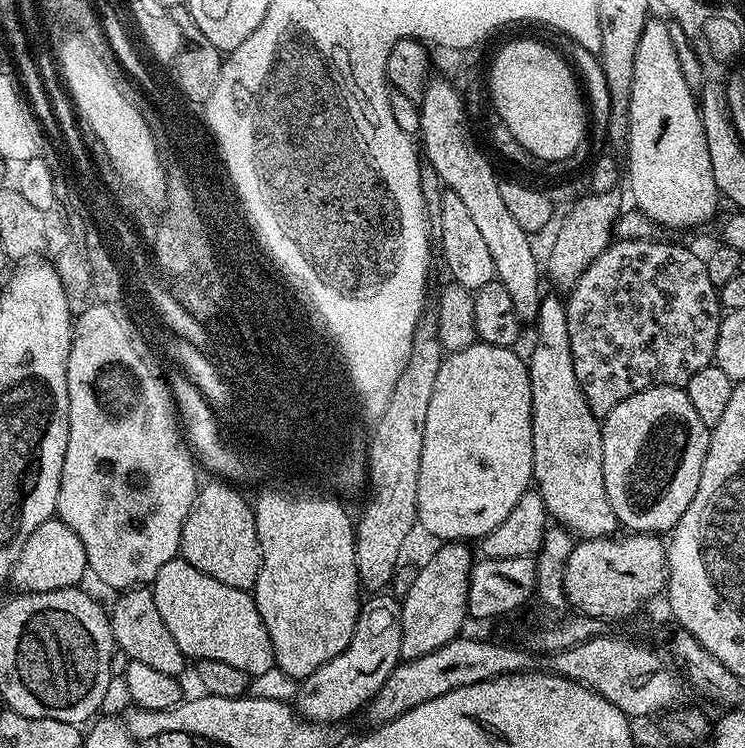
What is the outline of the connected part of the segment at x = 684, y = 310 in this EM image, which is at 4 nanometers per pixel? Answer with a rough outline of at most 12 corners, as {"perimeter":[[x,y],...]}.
{"perimeter":[[617,239],[567,293],[603,418],[716,358],[703,255]]}

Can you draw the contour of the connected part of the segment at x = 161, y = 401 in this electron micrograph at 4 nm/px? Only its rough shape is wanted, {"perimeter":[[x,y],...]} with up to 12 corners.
{"perimeter":[[75,317],[56,516],[106,587],[177,559],[196,501],[161,357]]}

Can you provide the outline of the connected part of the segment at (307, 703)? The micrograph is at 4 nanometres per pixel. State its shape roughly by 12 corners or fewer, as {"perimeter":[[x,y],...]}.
{"perimeter":[[372,594],[350,646],[299,681],[301,717],[363,709],[401,663],[400,600]]}

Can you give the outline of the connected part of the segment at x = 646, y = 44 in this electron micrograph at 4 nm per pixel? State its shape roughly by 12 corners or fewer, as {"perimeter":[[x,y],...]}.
{"perimeter":[[652,18],[638,38],[626,184],[656,226],[722,197],[698,96]]}

